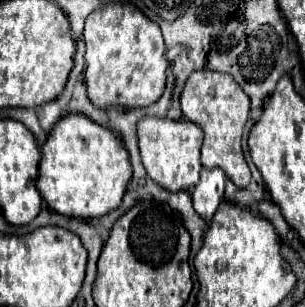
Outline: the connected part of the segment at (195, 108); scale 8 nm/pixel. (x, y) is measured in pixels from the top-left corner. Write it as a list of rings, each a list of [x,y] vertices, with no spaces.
[[[196,70],[188,76],[182,96],[180,96],[182,112],[186,120],[192,120],[204,128],[204,144],[202,144],[202,166],[206,168],[222,168],[226,176],[240,188],[250,182],[250,168],[242,154],[242,132],[250,112],[250,100],[228,74],[220,74],[214,70]]]

